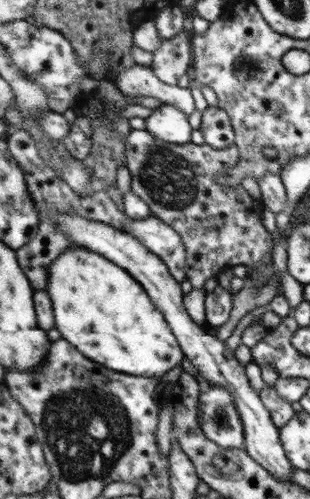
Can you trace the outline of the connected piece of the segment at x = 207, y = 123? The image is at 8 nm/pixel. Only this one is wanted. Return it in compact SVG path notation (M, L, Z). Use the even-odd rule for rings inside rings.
M208 106L202 112L199 129L203 133L204 142L214 149L224 149L235 143L230 116L218 106Z

